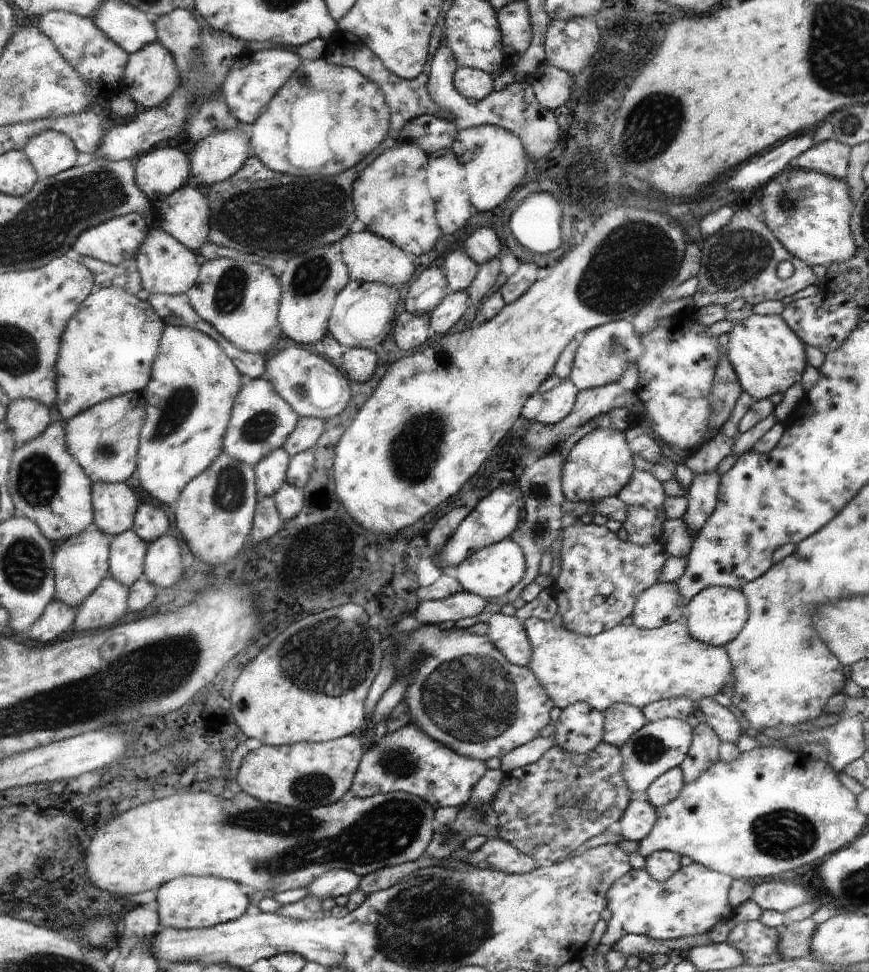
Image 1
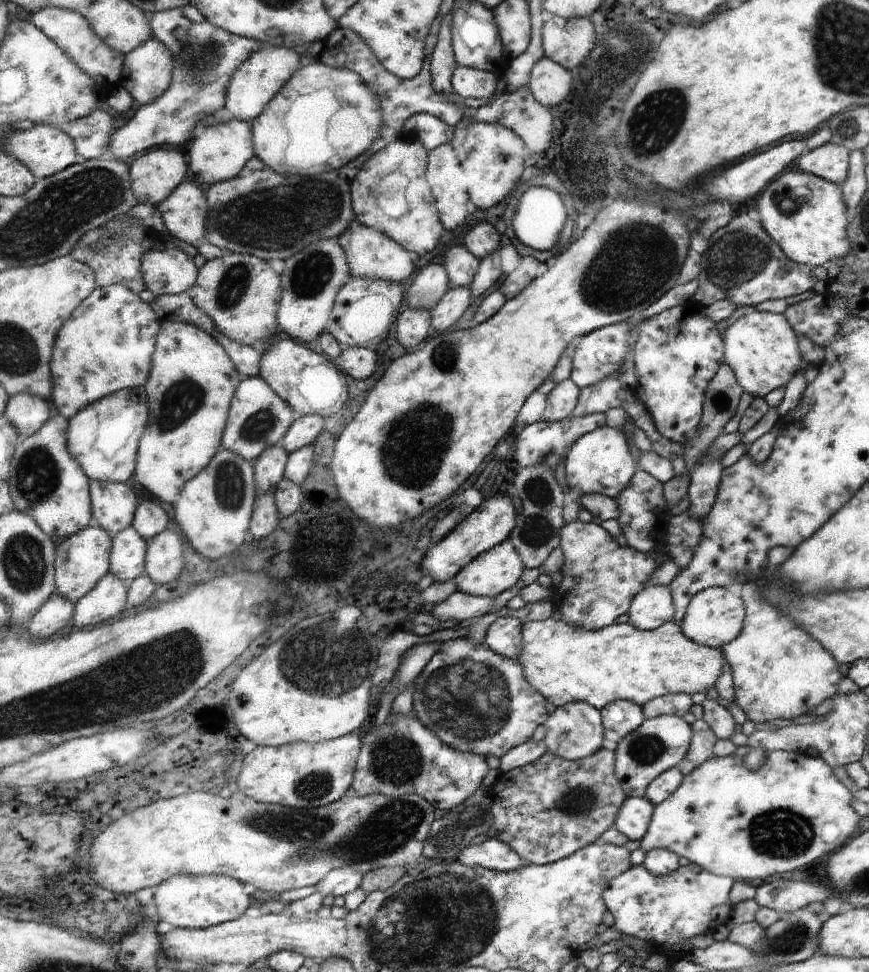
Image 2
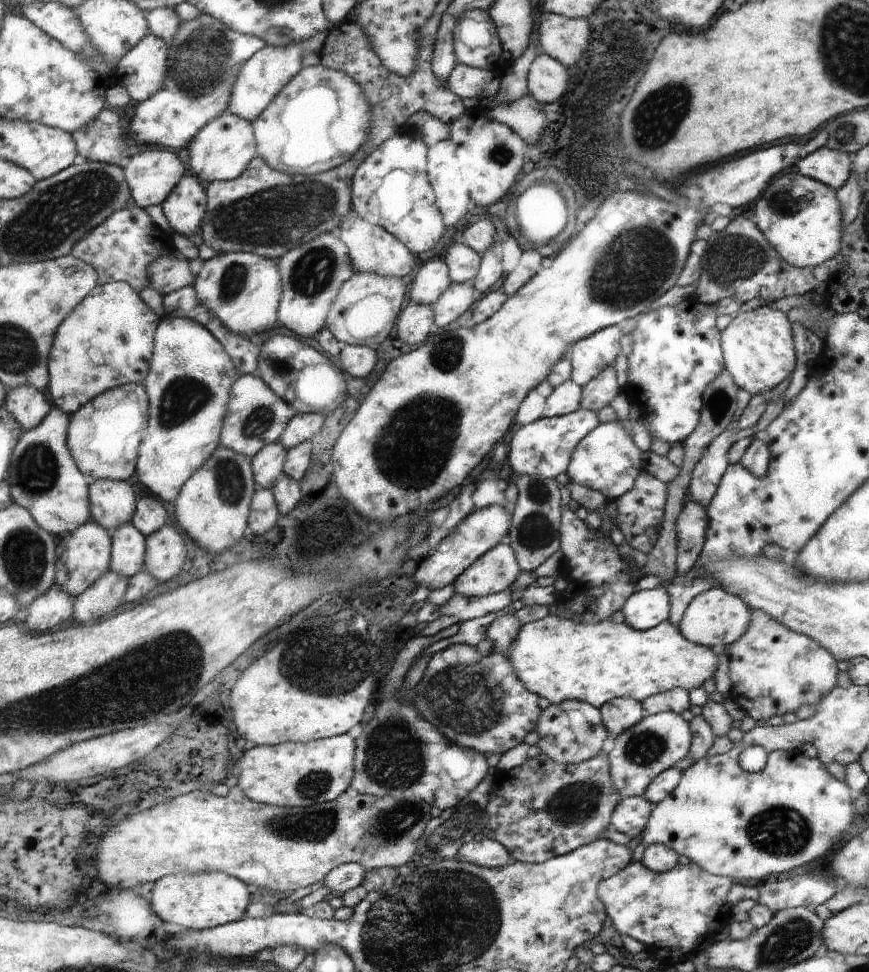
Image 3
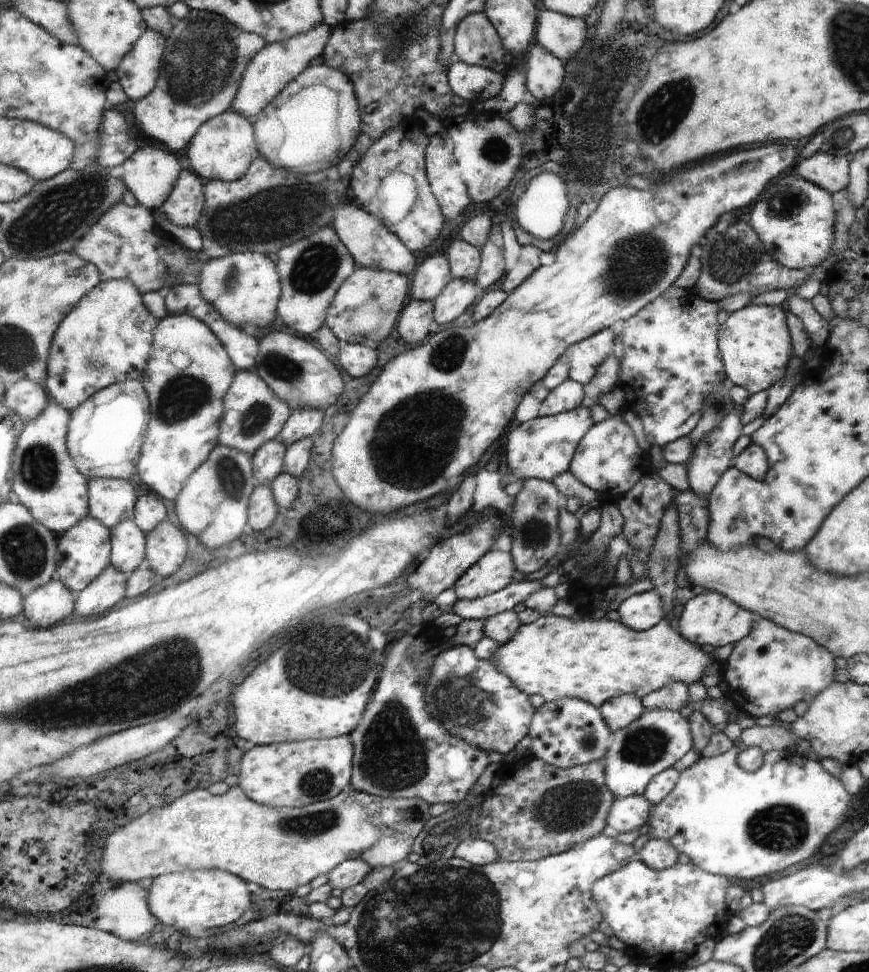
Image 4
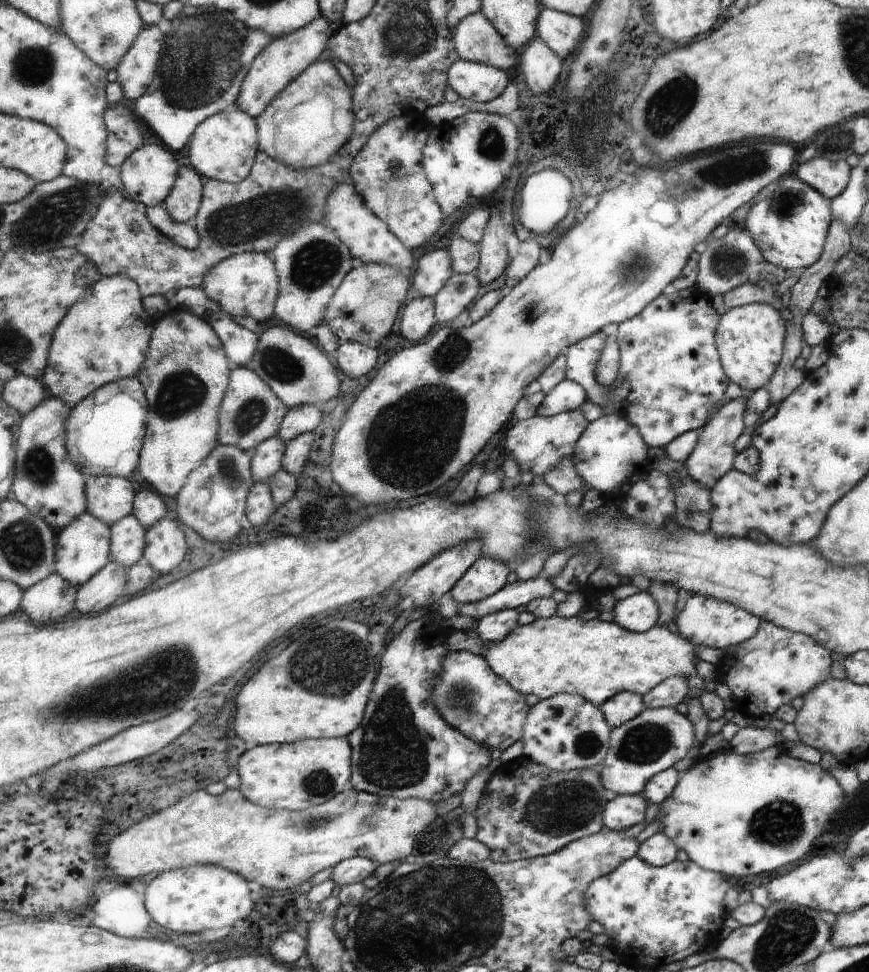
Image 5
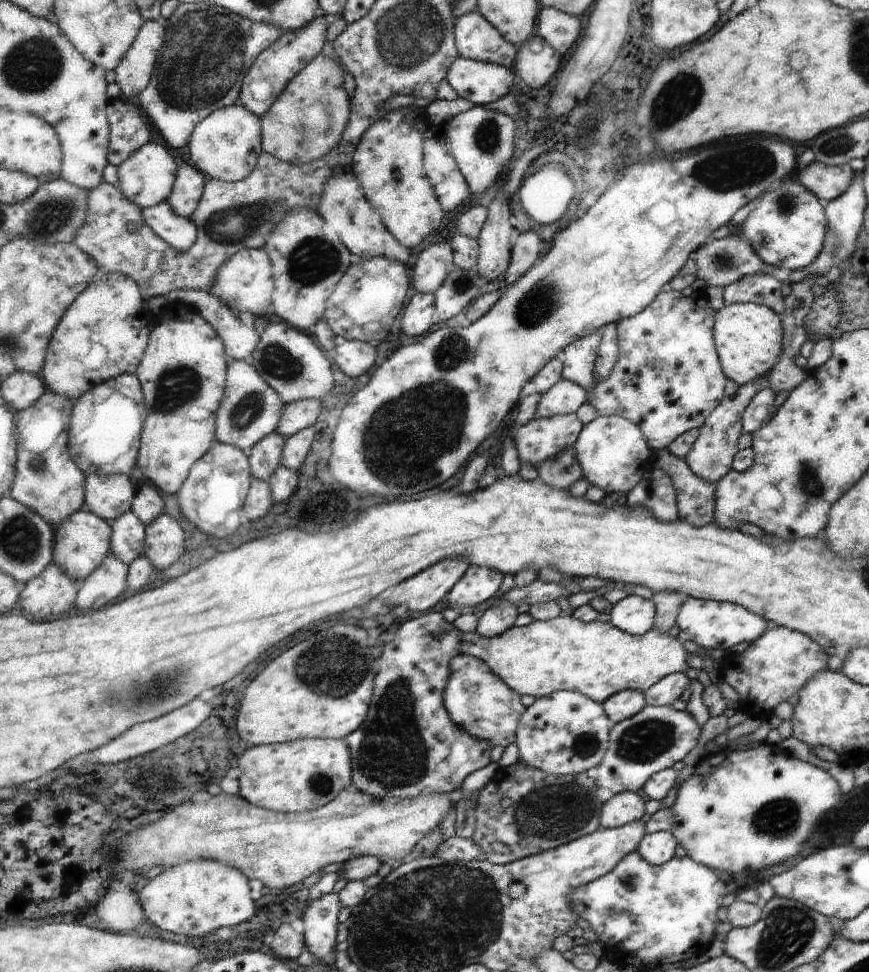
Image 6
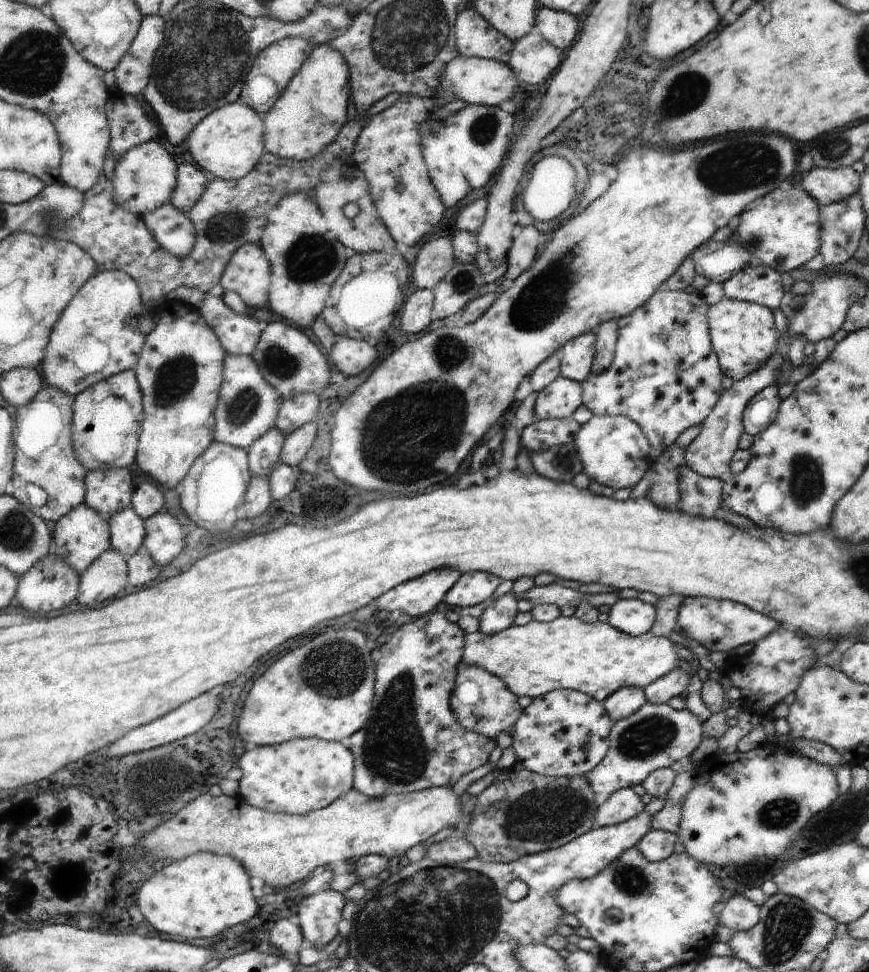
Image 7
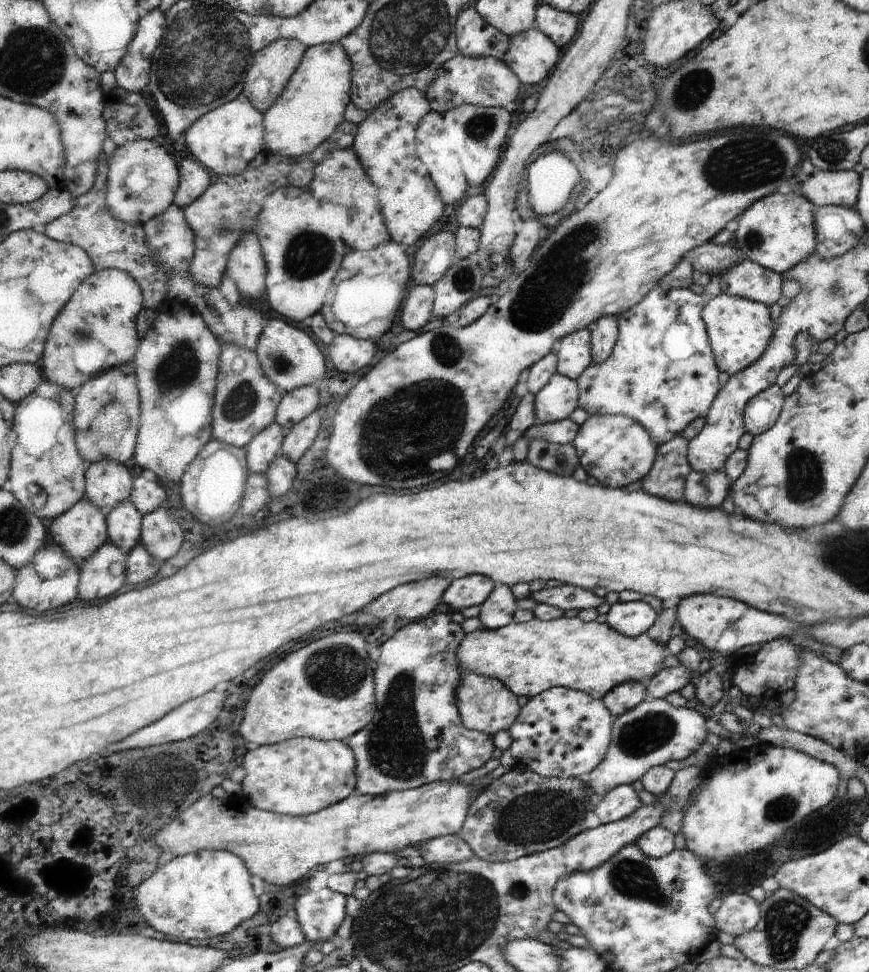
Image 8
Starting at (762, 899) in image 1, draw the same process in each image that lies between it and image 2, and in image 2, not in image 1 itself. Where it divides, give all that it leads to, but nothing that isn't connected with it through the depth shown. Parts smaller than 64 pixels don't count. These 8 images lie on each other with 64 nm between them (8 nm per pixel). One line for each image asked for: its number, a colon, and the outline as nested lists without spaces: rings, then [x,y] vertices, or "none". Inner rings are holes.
2: [[[769,878],[757,886],[755,902],[759,908],[777,910],[783,914],[791,914],[795,910],[803,910],[811,902],[823,902],[831,898],[831,892],[823,886],[807,884],[807,882],[793,882],[781,878]]]

